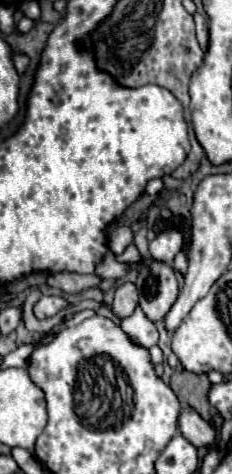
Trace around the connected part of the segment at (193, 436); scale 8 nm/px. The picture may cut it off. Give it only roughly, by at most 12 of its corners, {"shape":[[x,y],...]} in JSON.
{"shape":[[180,408],[178,430],[196,448],[214,444],[214,428],[194,408]]}

